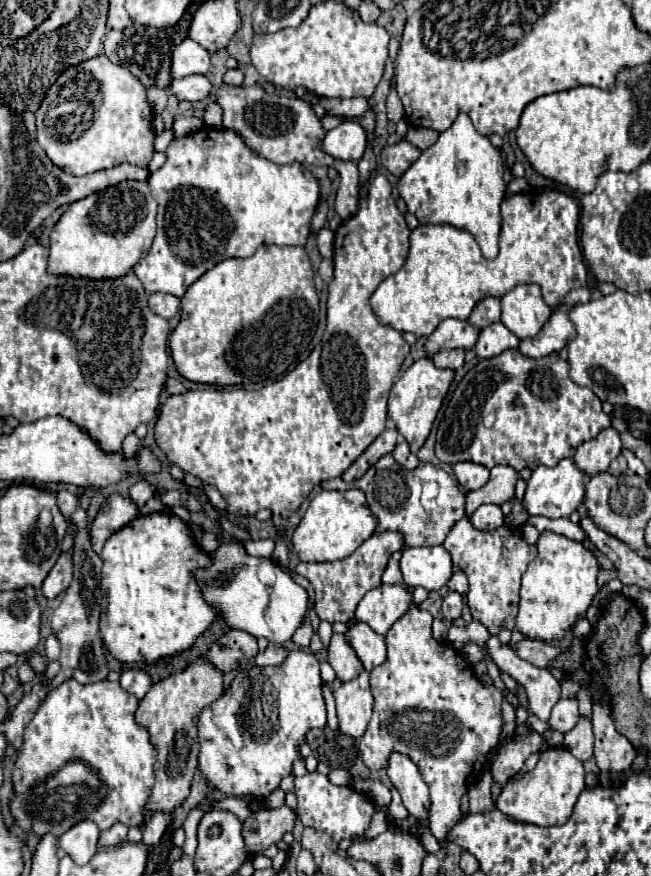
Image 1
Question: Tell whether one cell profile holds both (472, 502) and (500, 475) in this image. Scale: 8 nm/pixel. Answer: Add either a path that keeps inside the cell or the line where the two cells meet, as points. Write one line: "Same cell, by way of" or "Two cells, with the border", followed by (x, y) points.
Same cell, by way of (487, 490)

